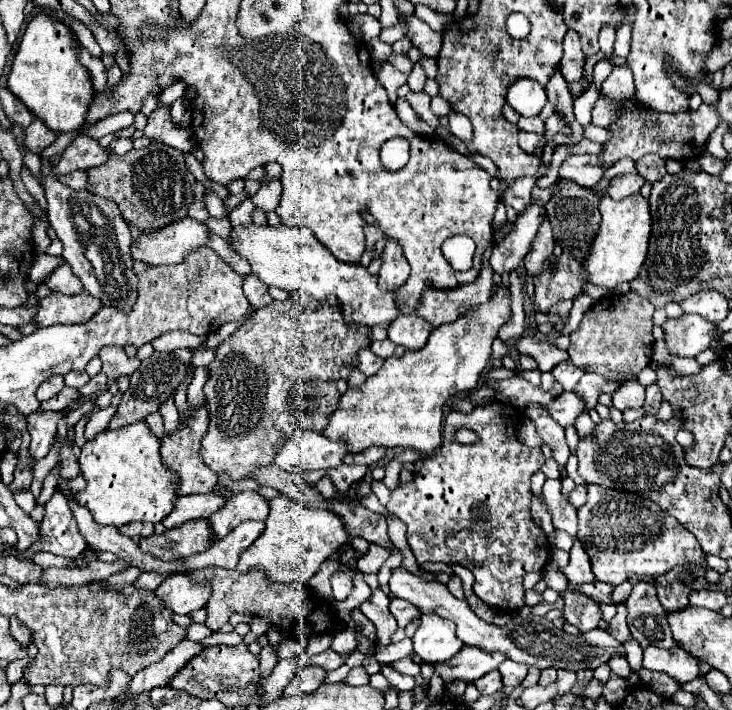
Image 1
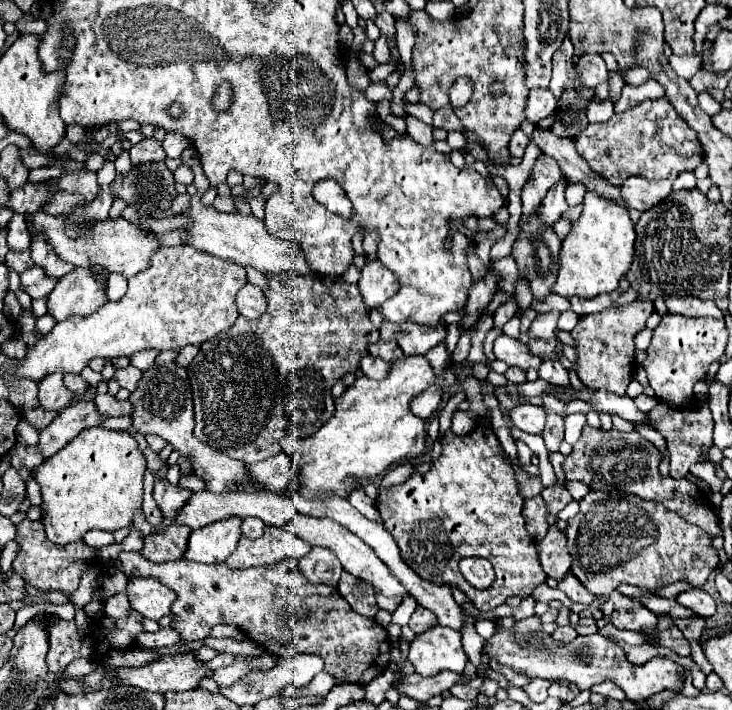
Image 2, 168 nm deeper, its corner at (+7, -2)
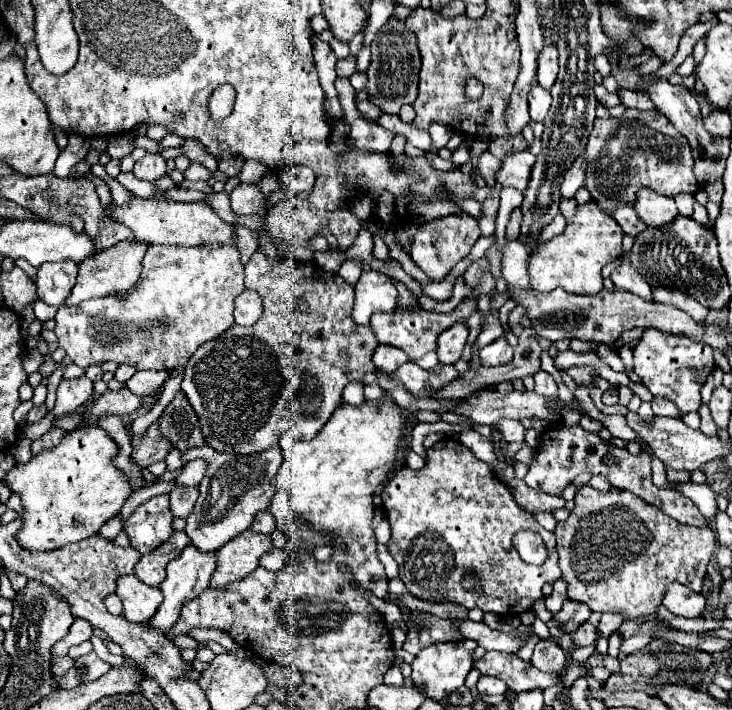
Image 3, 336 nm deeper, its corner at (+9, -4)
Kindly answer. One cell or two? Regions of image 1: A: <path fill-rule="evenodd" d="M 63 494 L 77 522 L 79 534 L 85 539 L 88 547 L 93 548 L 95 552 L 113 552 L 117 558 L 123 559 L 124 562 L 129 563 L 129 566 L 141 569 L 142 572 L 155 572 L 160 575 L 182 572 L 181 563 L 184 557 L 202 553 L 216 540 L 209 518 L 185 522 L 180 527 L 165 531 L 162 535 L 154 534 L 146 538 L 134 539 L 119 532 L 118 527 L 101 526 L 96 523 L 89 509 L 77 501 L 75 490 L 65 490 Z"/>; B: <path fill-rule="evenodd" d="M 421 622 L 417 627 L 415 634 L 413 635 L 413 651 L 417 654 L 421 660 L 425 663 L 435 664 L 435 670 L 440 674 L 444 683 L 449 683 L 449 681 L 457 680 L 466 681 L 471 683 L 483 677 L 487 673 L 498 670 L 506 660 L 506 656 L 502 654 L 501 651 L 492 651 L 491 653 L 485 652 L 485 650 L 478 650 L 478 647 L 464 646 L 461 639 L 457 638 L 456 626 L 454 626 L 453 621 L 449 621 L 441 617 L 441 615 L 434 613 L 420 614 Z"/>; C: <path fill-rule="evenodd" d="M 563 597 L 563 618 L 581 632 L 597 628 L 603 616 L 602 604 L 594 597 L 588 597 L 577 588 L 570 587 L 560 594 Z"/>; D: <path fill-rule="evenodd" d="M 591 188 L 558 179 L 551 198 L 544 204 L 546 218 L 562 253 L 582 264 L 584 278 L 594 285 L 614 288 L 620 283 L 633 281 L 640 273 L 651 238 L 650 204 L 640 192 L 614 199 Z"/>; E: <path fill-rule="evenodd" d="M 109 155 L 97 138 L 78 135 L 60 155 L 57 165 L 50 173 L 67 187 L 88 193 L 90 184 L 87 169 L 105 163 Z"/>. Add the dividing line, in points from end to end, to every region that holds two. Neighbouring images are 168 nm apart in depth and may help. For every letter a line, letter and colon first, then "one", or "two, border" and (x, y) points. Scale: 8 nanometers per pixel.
A: two, border (137, 539), (137, 545), (142, 551), (165, 561), (181, 560)
B: two, border (464, 646), (450, 658), (435, 664)
C: one
D: two, border (603, 195), (599, 203), (600, 222), (593, 236), (591, 246), (581, 263)
E: two, border (86, 169), (80, 167), (58, 177)

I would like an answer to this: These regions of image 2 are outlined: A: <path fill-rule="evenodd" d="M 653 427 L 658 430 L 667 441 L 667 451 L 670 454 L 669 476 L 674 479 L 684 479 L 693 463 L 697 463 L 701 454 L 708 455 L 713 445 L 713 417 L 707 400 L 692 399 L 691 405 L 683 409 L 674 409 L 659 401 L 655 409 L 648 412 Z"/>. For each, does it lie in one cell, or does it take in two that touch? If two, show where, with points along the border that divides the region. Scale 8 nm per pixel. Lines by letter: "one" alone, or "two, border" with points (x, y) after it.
A: one

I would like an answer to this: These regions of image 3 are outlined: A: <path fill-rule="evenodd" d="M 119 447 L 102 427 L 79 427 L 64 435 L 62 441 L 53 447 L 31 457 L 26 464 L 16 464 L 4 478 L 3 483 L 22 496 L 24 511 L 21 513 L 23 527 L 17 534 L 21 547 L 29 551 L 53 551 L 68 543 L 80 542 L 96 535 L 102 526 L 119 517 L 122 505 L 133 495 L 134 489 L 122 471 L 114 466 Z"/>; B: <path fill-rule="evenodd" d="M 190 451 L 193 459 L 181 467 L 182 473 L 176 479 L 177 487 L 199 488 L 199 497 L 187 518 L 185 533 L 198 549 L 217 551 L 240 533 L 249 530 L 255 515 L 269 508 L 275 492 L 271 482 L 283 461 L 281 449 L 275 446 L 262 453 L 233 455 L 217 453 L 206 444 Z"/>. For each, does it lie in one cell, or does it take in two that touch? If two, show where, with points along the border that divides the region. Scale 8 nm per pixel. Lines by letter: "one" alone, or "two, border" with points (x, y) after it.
A: one
B: two, border (193, 458), (200, 457), (205, 463), (205, 473), (198, 484), (199, 487)

